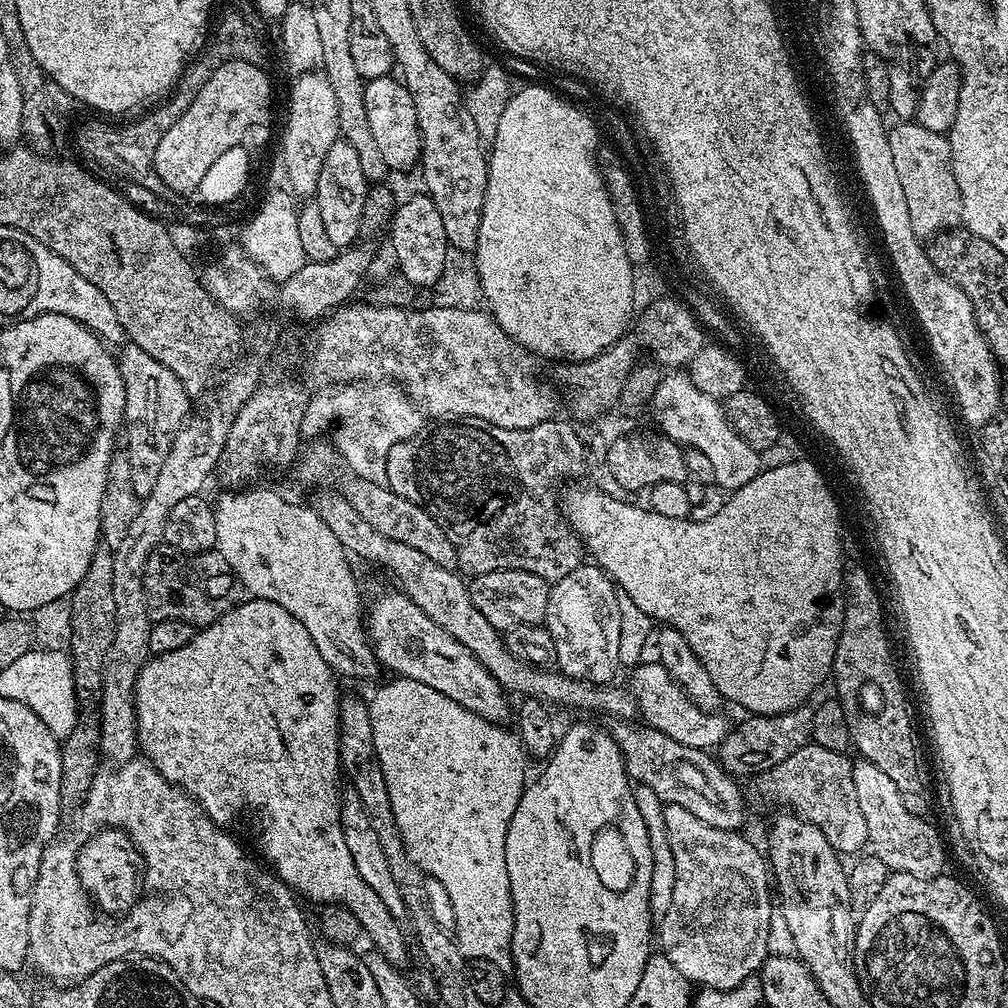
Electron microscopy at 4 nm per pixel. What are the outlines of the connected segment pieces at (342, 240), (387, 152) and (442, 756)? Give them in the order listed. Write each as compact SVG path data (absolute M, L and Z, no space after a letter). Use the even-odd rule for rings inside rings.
M337 138L334 146L322 161L322 174L318 174L318 186L314 201L322 212L327 236L339 250L355 245L359 237L359 223L362 219L363 202L366 200L370 182L362 174L362 162L354 146L343 138Z
M395 75L379 76L364 86L366 119L370 121L370 134L382 153L385 169L417 167L420 159L420 126L410 90Z
M411 687L388 688L384 692L384 708L392 712L392 720L373 719L374 746L378 754L378 762L382 766L382 774L386 774L386 790L390 790L390 806L394 806L394 818L398 822L398 830L402 834L404 849L408 857L420 866L423 872L438 882L448 895L448 904L452 908L452 916L456 919L454 927L454 939L460 945L465 957L486 958L508 974L513 971L512 966L512 935L514 934L514 906L510 894L510 874L506 874L506 830L510 830L510 818L514 818L514 810L518 810L518 802L522 798L526 787L524 780L524 758L526 752L521 745L520 737L515 731L507 732L504 726L491 720L480 720L479 724L471 712L467 712L462 706L458 706L453 700L441 699L440 709L424 708L420 716L424 720L416 720L416 704L412 701Z

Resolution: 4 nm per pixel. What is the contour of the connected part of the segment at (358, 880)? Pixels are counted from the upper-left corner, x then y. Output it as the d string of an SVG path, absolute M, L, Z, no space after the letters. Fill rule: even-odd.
M255 598L241 599L229 612L222 614L212 624L199 629L186 646L179 650L170 650L170 654L152 656L144 669L138 674L136 683L136 743L143 759L160 771L170 783L189 792L202 806L202 810L215 824L225 830L237 830L244 827L250 839L256 843L255 851L274 869L293 893L299 894L305 901L313 900L319 906L339 906L354 913L358 918L365 937L372 939L373 949L384 956L394 966L401 966L408 960L408 944L404 941L404 932L401 925L392 917L390 910L386 910L382 898L362 882L362 874L358 874L354 861L350 858L350 849L342 838L342 822L340 821L340 793L342 791L342 769L340 767L340 702L342 691L336 685L337 673L318 654L318 646L314 646L314 638L306 634L306 626L290 614L290 610L282 610L278 602L258 600Z

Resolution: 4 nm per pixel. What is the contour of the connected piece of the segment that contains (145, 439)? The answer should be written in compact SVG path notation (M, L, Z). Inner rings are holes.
M134 343L119 349L118 363L122 386L126 390L122 436L128 439L126 457L130 466L130 480L133 490L143 498L154 490L154 482L158 482L158 474L166 463L170 448L174 446L174 438L190 415L190 397L170 366L162 366L162 362Z

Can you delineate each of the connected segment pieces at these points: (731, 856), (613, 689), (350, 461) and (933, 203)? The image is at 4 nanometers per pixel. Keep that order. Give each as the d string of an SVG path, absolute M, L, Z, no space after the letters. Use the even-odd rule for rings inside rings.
M665 804L664 813L666 814L666 838L670 838L670 850L674 853L674 895L670 901L670 910L666 910L666 914L658 920L659 951L666 958L670 958L670 962L674 962L674 966L678 966L678 970L693 985L701 989L716 988L718 991L730 991L744 979L757 975L770 955L768 939L770 938L770 922L774 915L774 896L770 891L770 869L765 853L761 849L759 852L746 837L740 836L744 834L739 831L731 832L730 830L718 830L718 826L706 826L706 822L694 818L694 814L690 814L690 810L682 806Z
M320 490L314 501L314 507L318 518L330 526L334 538L342 542L344 551L356 556L360 560L369 560L380 568L385 568L394 579L397 580L399 591L402 591L442 630L446 630L462 646L470 650L484 666L494 674L494 678L504 687L505 693L517 692L520 698L528 697L538 699L548 706L561 704L564 708L586 708L590 712L605 712L608 716L616 716L617 721L632 722L637 719L638 709L636 700L627 687L619 688L619 683L591 684L570 678L559 670L545 670L535 664L527 664L526 661L518 659L504 644L503 635L470 602L468 584L465 577L459 571L438 566L438 562L430 562L426 554L414 550L414 546L406 546L406 542L394 542L386 538L386 534L378 534L350 502L338 490ZM332 491L332 492L328 492ZM553 671L553 672L552 672Z
M353 382L324 390L321 396L313 395L308 402L305 412L303 435L316 436L319 432L332 432L330 443L336 449L341 461L346 465L347 471L354 476L365 478L380 478L384 474L384 463L392 447L415 432L421 431L422 413L415 402L396 382Z
M896 122L893 125L888 128L890 150L894 153L898 182L902 182L902 194L906 194L906 210L910 210L910 226L914 226L914 234L931 238L941 230L957 227L964 207L954 178L948 136L926 130L926 126L915 122Z

